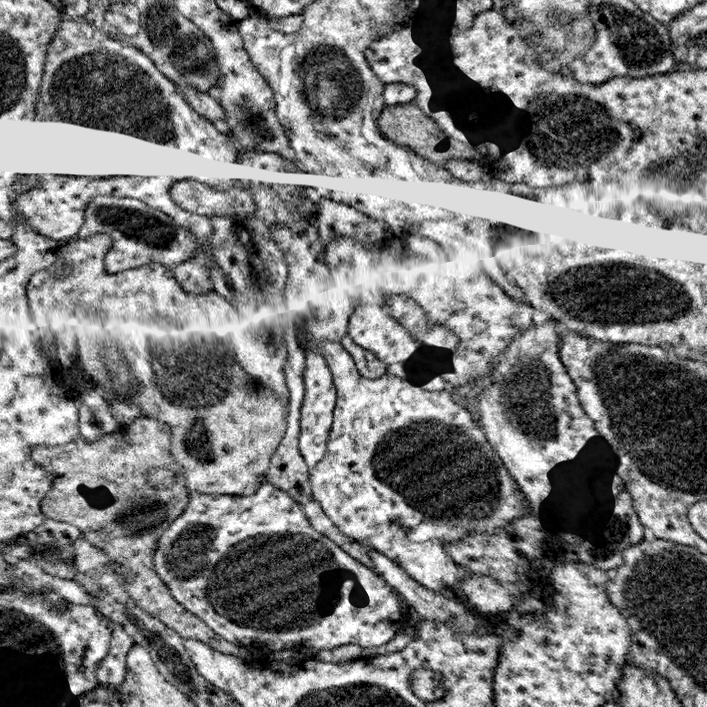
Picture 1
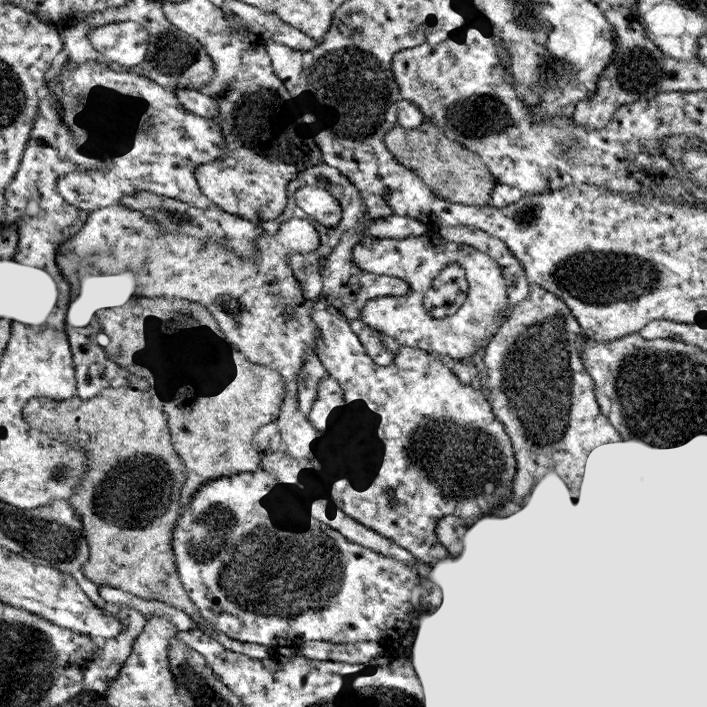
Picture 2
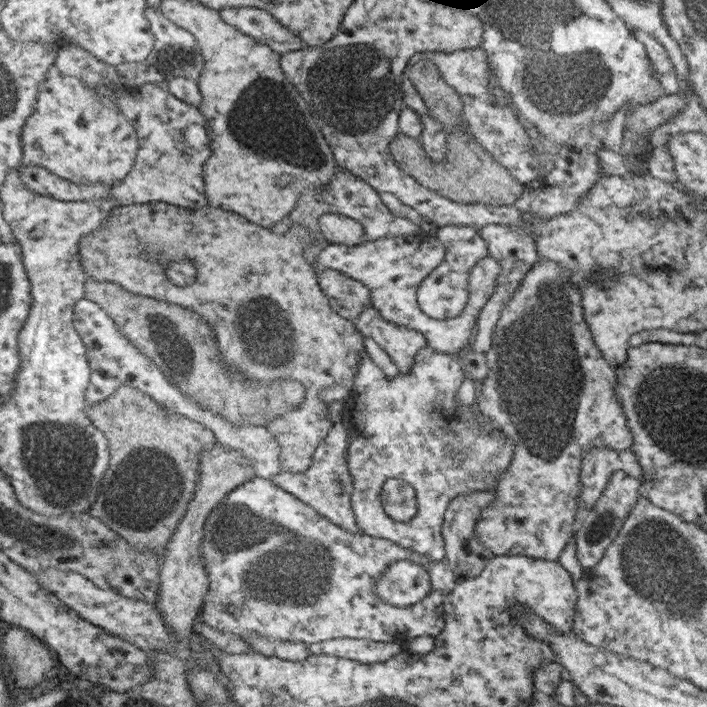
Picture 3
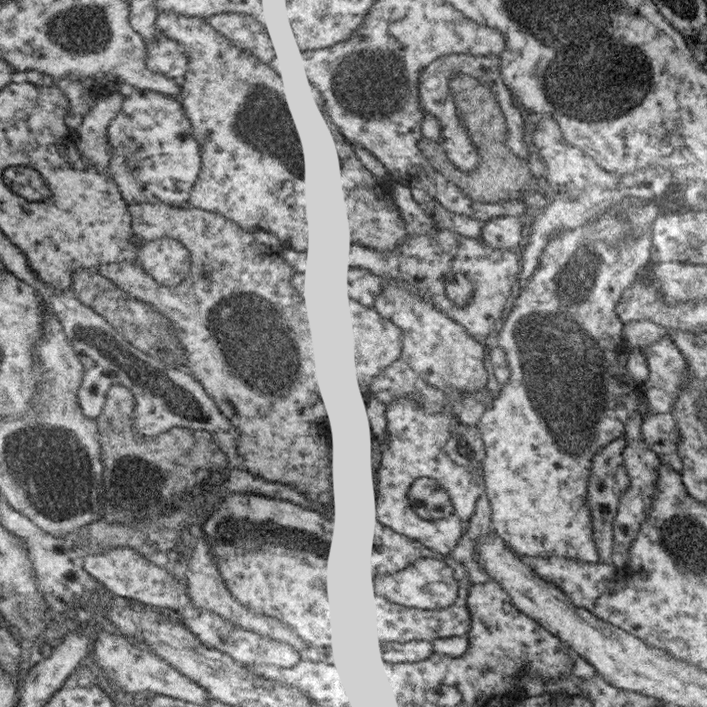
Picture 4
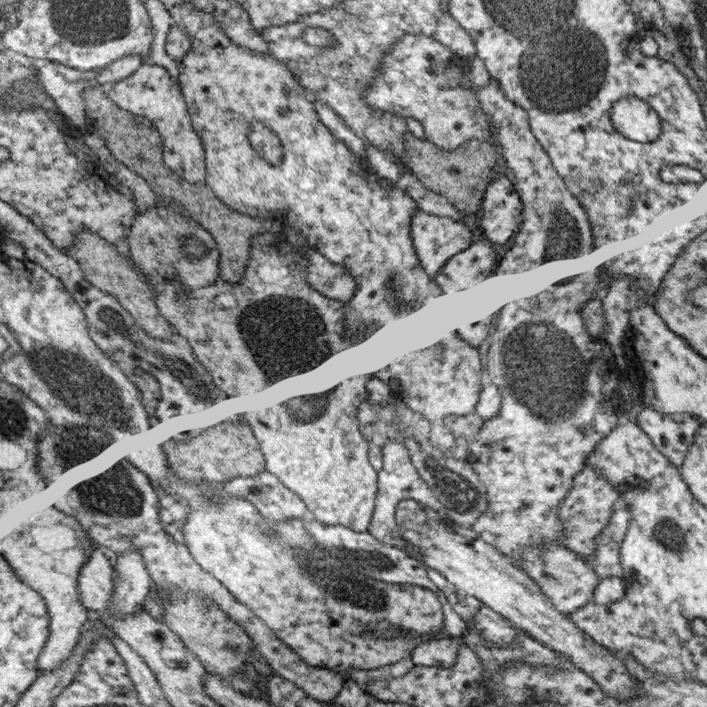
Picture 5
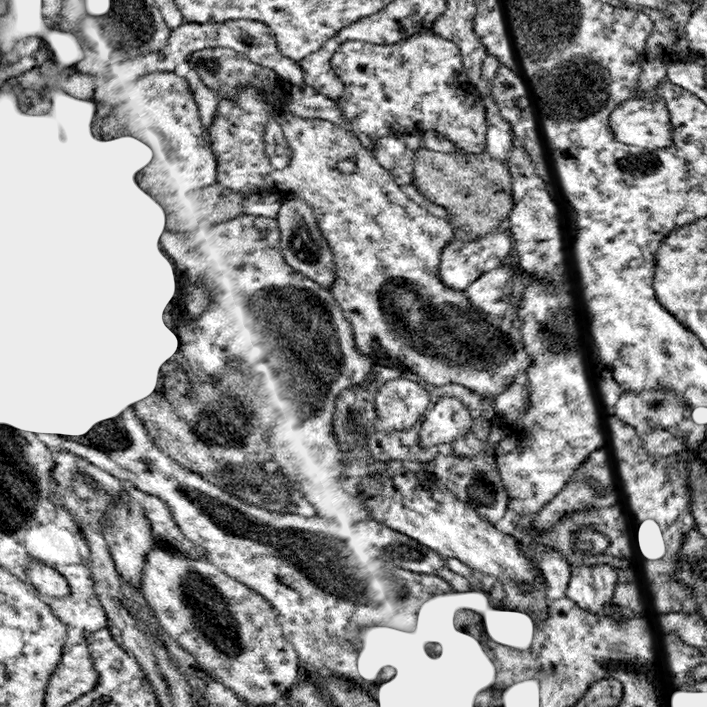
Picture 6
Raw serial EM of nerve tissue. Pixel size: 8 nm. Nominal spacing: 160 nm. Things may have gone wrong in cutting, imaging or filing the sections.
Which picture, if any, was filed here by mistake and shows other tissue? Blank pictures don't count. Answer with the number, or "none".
none

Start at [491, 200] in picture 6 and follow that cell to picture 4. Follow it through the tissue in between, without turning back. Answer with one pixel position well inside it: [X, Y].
[500, 176]

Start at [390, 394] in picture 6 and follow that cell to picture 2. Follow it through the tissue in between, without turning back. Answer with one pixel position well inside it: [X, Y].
[258, 301]

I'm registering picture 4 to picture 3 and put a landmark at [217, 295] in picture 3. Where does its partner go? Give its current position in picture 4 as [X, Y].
[200, 297]

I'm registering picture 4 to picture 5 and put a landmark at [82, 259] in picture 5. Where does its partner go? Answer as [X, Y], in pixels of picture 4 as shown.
[77, 279]

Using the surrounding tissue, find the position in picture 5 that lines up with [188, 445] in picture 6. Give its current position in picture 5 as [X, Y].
[202, 439]

